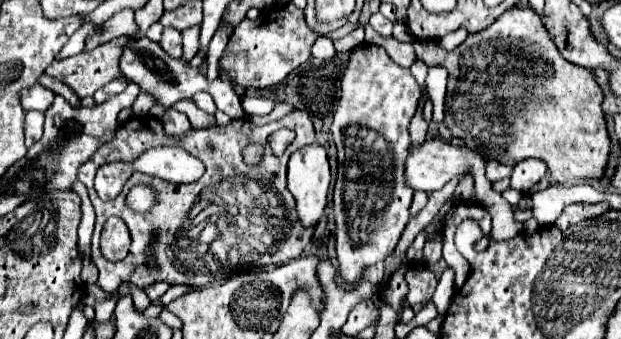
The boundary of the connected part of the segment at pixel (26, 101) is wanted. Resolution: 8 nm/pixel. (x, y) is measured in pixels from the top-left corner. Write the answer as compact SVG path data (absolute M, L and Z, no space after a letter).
M40 84L20 90L20 104L22 104L24 110L40 110L40 112L44 112L52 104L52 98L54 98L54 92L40 86Z

